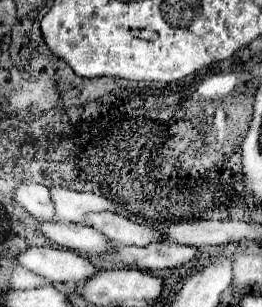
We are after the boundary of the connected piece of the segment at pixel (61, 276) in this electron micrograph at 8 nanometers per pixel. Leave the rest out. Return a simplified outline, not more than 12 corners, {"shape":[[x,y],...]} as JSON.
{"shape":[[27,248],[17,264],[49,282],[83,282],[95,272],[83,256]]}

